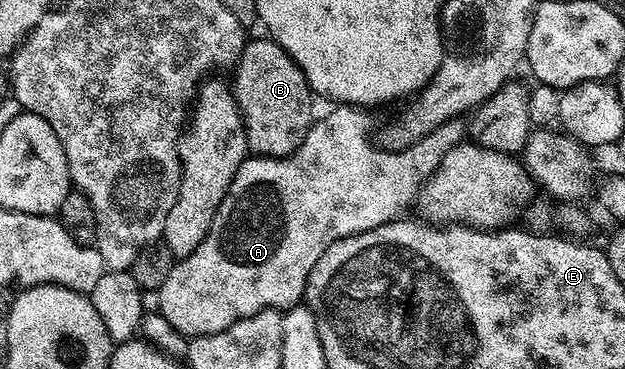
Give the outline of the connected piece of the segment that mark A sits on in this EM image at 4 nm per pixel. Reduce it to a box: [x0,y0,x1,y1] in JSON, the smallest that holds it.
[158,104,466,339]

